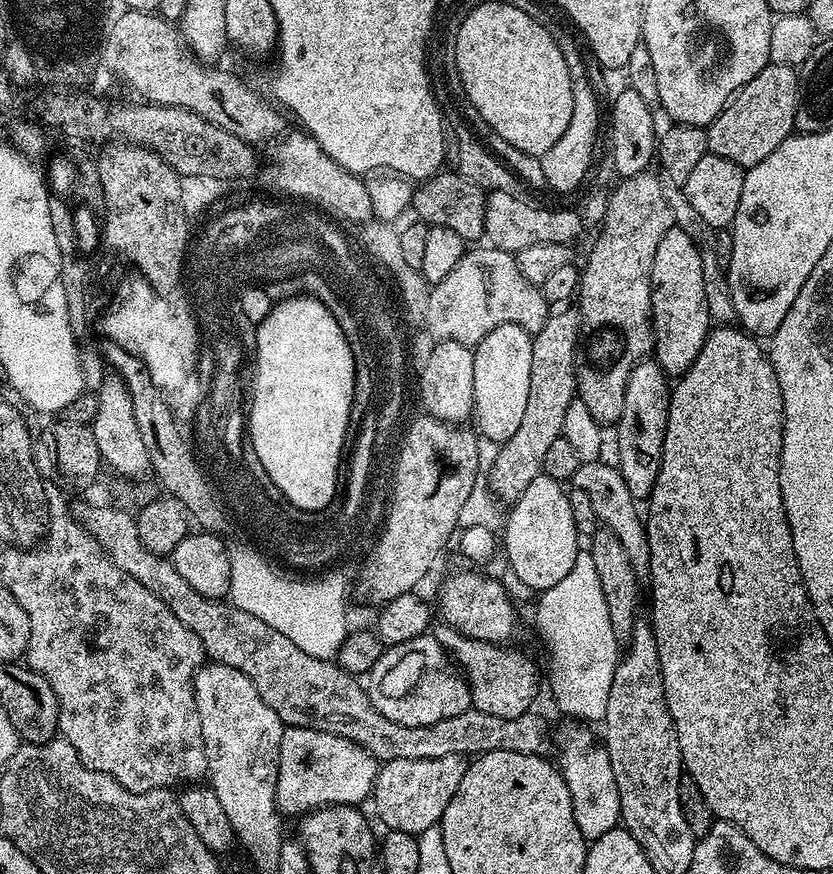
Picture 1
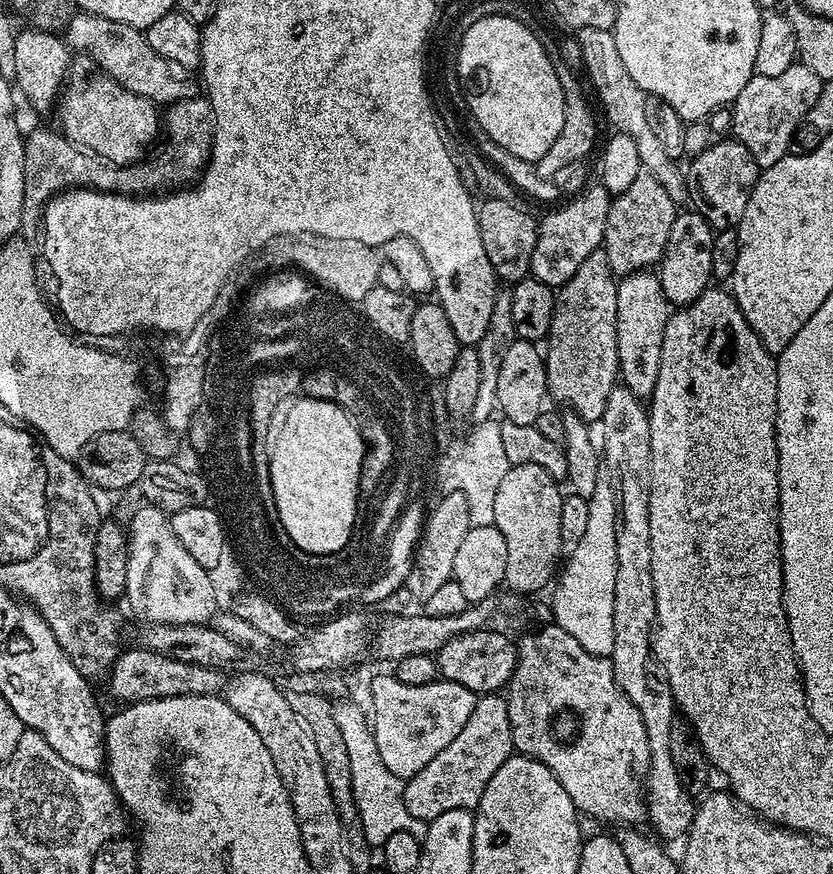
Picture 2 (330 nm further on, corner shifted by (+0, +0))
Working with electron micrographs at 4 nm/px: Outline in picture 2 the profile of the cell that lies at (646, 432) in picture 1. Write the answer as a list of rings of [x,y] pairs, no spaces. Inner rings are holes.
[[[648,270],[633,272],[632,275],[623,277],[616,285],[616,293],[616,341],[620,367],[618,380],[635,396],[648,398],[658,382],[658,366],[662,366],[662,338],[670,315],[670,305],[660,285],[659,275]]]

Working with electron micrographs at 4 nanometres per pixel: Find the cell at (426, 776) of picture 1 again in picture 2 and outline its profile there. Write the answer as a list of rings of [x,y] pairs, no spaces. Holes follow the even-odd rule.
[[[484,694],[476,701],[474,714],[470,714],[470,719],[466,726],[462,726],[462,731],[454,737],[454,742],[450,746],[445,746],[443,750],[438,750],[418,774],[414,774],[404,785],[404,801],[406,810],[414,814],[414,818],[430,821],[438,818],[438,814],[446,814],[446,810],[462,810],[467,808],[475,810],[490,778],[498,774],[498,766],[506,762],[509,756],[513,755],[512,731],[510,730],[510,714],[508,713],[508,701],[500,694]]]

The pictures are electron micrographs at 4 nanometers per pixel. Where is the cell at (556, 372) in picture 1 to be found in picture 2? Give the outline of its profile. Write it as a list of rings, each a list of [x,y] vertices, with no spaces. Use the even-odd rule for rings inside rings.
[[[598,250],[574,270],[574,274],[556,292],[556,305],[550,322],[546,351],[543,353],[544,369],[548,379],[547,395],[552,396],[560,404],[565,404],[569,413],[576,413],[587,422],[599,421],[606,410],[606,398],[610,398],[610,390],[617,387],[618,342],[616,341],[616,319],[618,318],[618,294],[616,285],[618,277],[612,271],[610,258],[606,258],[603,250]]]

